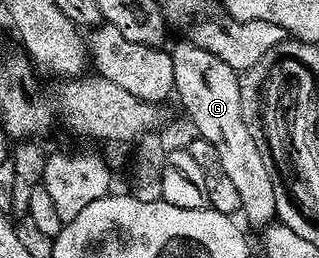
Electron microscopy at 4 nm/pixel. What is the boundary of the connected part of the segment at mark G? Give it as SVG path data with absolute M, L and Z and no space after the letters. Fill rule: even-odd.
M179 42L176 48L170 49L170 54L173 58L174 95L179 96L192 126L199 131L196 133L209 141L213 150L217 150L217 158L221 158L221 167L232 180L237 194L241 194L242 215L247 215L247 220L251 224L270 225L277 216L277 184L276 181L271 181L273 168L267 165L268 157L264 149L259 148L257 142L253 142L253 136L244 125L238 90L240 73L225 66L225 62L217 58L217 54L201 50L201 46Z

